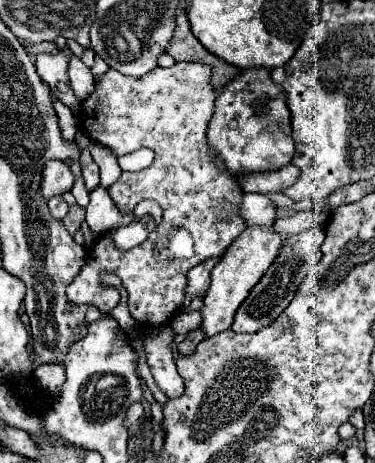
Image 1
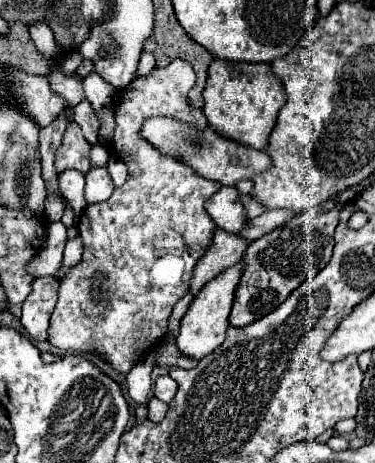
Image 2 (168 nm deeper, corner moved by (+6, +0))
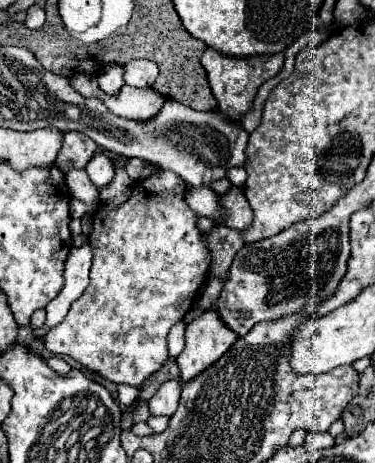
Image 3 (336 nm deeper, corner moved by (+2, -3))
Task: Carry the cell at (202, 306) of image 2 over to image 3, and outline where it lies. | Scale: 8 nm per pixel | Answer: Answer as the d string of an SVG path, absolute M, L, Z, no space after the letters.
M206 311L202 317L186 325L186 347L176 357L178 369L180 369L180 381L192 381L198 373L206 371L216 359L222 357L222 353L228 351L228 347L238 339L234 331L228 327L222 327L218 323L218 315L212 311Z

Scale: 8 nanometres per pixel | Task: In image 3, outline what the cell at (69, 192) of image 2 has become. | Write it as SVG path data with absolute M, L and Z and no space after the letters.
M84 169L68 171L68 173L66 173L66 185L70 187L72 197L84 201L86 205L90 205L90 203L94 203L94 201L100 201L98 189L96 189L94 183L88 179L88 175L86 175Z

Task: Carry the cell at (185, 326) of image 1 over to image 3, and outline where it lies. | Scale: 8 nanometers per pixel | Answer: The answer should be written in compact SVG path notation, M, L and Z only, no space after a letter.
M118 385L118 403L120 405L132 405L138 397L138 389L130 385Z

